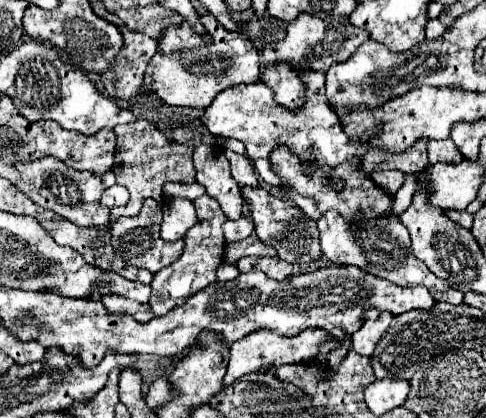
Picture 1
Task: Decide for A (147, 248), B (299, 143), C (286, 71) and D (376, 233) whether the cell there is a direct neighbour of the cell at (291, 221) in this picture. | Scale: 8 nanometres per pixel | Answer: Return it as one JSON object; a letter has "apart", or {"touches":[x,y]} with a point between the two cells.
{"A":"apart","B":"apart","C":"apart","D":{"touches":[319,237]}}

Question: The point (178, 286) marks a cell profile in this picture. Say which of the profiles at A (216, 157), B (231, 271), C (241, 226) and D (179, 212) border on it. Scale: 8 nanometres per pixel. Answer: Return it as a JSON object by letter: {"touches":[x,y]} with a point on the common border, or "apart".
{"A":{"touches":[219,205]},"B":{"touches":[217,269]},"C":{"touches":[223,231]},"D":{"touches":[196,218]}}

